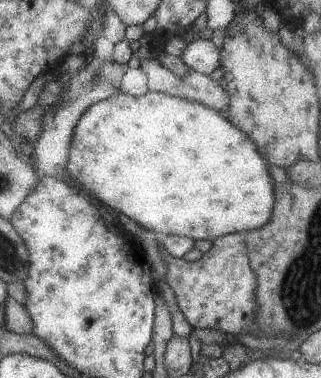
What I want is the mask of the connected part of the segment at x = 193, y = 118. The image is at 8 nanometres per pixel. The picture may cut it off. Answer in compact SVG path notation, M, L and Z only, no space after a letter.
M119 92L89 105L85 113L81 115L73 129L65 171L67 171L67 175L72 179L72 182L79 183L87 193L93 193L93 197L97 197L111 212L122 213L133 220L140 228L153 231L158 237L177 235L195 241L212 241L223 235L245 233L257 229L271 219L274 180L269 174L267 165L263 155L259 155L255 143L251 143L251 139L243 131L239 131L237 127L233 127L233 123L229 123L224 111L216 111L207 107L207 105L172 97L165 93L161 94L160 92L147 92L137 97Z

